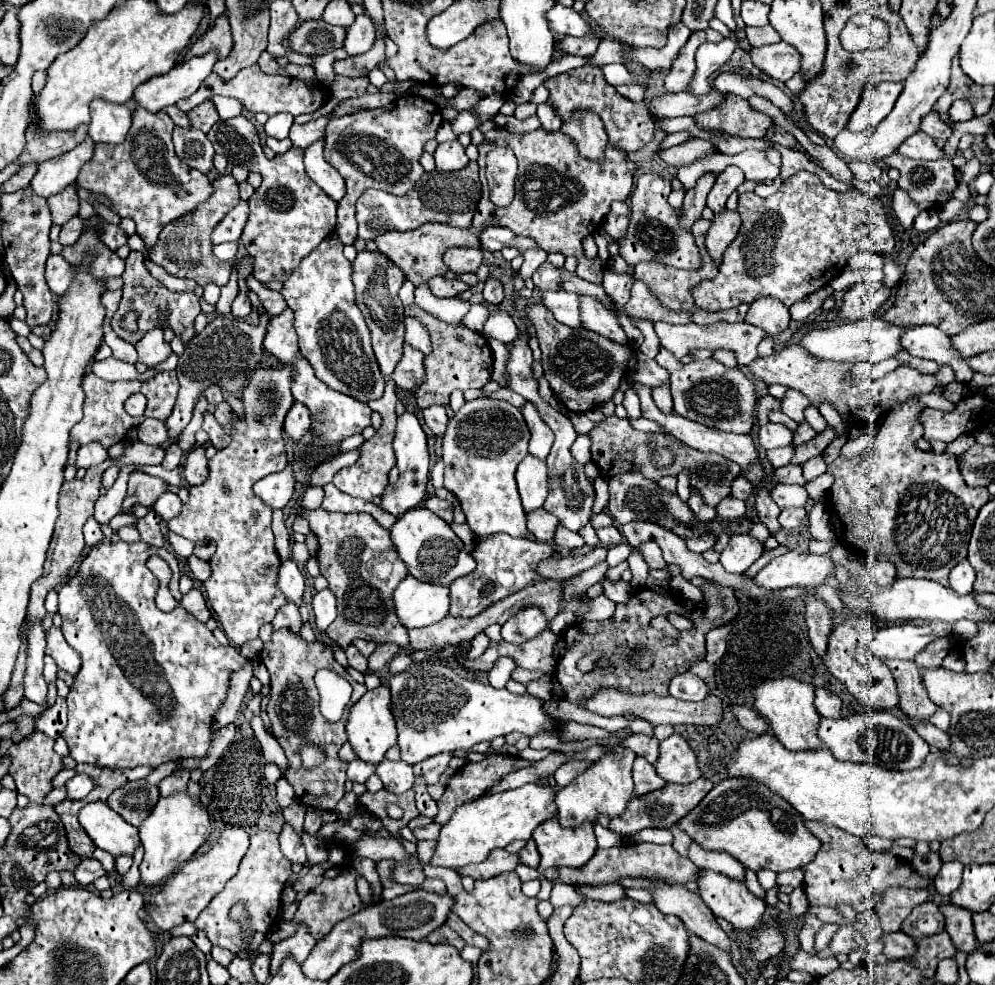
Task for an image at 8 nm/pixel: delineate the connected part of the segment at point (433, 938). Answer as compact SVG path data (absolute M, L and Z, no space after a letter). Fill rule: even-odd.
M442 924L442 926L436 928L434 932L430 932L430 936L428 936L426 940L428 940L430 944L442 944L442 942L448 942L448 944L456 946L458 950L464 948L464 940L462 940L452 928L448 928L446 924Z

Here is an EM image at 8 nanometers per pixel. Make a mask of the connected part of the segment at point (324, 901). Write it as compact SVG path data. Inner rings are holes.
M350 868L350 870L342 870L336 878L326 878L326 880L322 880L322 884L318 884L312 892L308 892L308 894L302 898L294 920L292 920L292 922L282 922L282 924L278 926L280 930L272 928L272 930L268 932L268 940L280 942L280 940L292 936L298 924L306 924L306 926L310 928L310 934L312 934L316 940L320 940L322 936L326 936L326 934L332 930L332 926L334 926L336 922L340 922L340 920L344 920L344 918L356 914L356 912L362 908L362 900L360 900L358 892L356 892L356 876L358 876L356 870Z

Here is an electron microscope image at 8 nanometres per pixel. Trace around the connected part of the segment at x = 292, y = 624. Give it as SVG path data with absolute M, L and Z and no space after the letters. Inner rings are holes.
M288 602L286 608L282 606L280 612L276 614L276 618L272 620L272 628L274 630L288 628L290 632L296 632L296 636L300 636L300 626L302 626L302 618L300 618L300 612L294 606L294 602Z

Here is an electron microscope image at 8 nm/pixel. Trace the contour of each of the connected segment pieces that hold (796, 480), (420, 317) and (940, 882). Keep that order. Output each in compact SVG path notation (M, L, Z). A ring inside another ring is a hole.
M788 464L788 466L782 466L774 472L776 480L778 482L788 482L788 484L798 484L798 486L806 486L806 480L802 476L802 468L800 466L794 466L794 464Z
M404 306L404 316L416 318L430 334L432 340L432 352L426 356L426 382L414 392L416 404L424 410L428 406L440 404L446 406L450 402L450 394L454 390L468 390L468 388L482 388L490 382L490 370L488 370L488 342L480 334L468 330L464 324L446 324L432 314L424 312L418 306Z
M946 862L934 878L934 888L940 896L950 896L962 882L962 868L960 862Z

